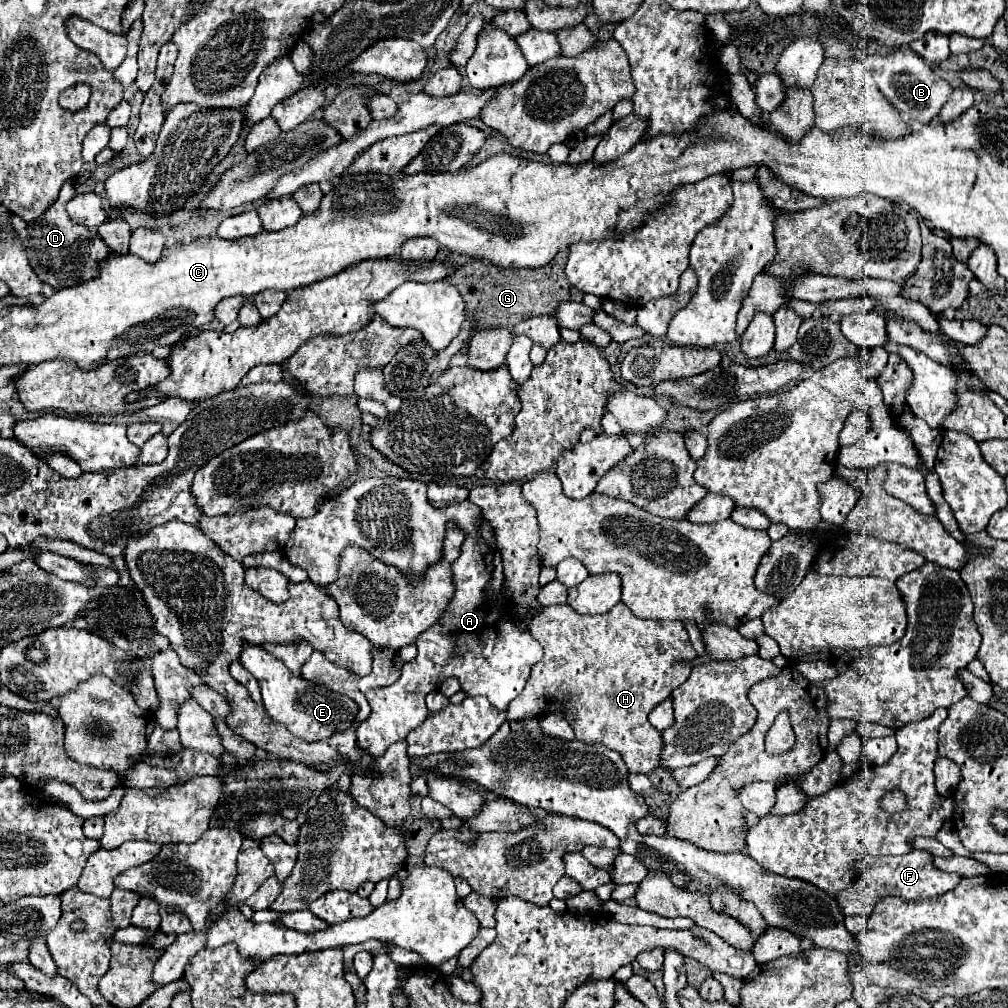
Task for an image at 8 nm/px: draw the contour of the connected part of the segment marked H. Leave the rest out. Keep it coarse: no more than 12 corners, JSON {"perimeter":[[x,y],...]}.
{"perimeter":[[547,606],[507,720],[659,766],[647,714],[691,672],[685,624]]}

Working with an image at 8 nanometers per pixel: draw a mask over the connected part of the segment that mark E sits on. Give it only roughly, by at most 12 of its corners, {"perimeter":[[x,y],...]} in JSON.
{"perimeter":[[261,646],[241,664],[267,714],[307,742],[347,730],[357,702],[293,676]]}

